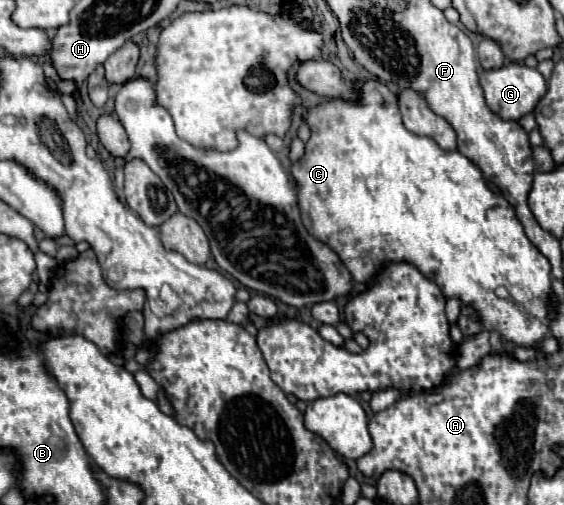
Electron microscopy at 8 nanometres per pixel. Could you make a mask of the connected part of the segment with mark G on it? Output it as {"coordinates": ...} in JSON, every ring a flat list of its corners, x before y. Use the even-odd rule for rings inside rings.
{"coordinates":[[507,63,499,69,477,69,479,73,479,83,485,91,485,99,487,99,487,105,497,113,501,115,503,119,519,119,523,117,525,113,533,111,535,105,539,103,539,99,545,95,547,87,545,87,545,79,543,75,537,71,537,69,531,69,523,63]]}

